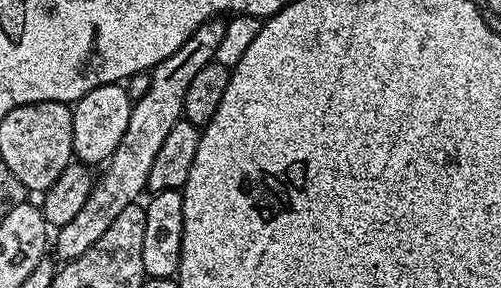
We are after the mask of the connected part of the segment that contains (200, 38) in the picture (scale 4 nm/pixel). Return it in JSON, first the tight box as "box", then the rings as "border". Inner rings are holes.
{"box":[55,20,225,263],"border":[[[210,20],[204,22],[175,53],[167,56],[154,66],[150,73],[150,87],[141,98],[136,99],[131,112],[131,120],[127,122],[127,132],[123,132],[123,140],[119,148],[109,158],[104,167],[105,175],[96,179],[91,196],[87,204],[83,204],[80,210],[68,224],[63,224],[56,231],[55,246],[57,242],[57,254],[62,263],[75,260],[111,228],[111,223],[119,217],[123,208],[134,205],[141,193],[146,193],[149,185],[149,173],[151,164],[155,164],[155,156],[159,153],[159,147],[163,140],[167,140],[171,128],[175,128],[177,122],[182,121],[185,112],[185,101],[187,100],[187,88],[191,80],[209,62],[214,61],[219,48],[219,40],[223,40],[225,22],[221,20]]]}

